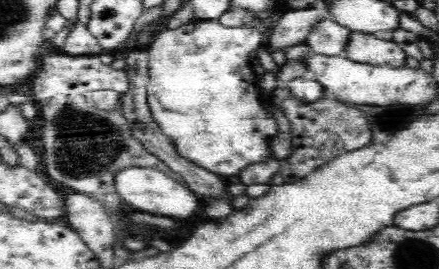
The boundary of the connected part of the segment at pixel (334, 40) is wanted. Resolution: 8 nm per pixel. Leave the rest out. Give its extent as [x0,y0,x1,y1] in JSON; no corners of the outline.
[306,20,352,56]

